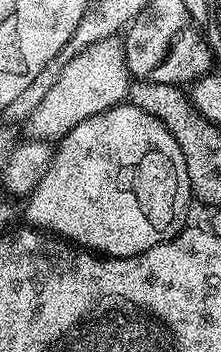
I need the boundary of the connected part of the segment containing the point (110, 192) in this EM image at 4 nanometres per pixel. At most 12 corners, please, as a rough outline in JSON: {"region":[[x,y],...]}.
{"region":[[106,109],[59,140],[29,228],[114,259],[184,230],[178,141]]}

